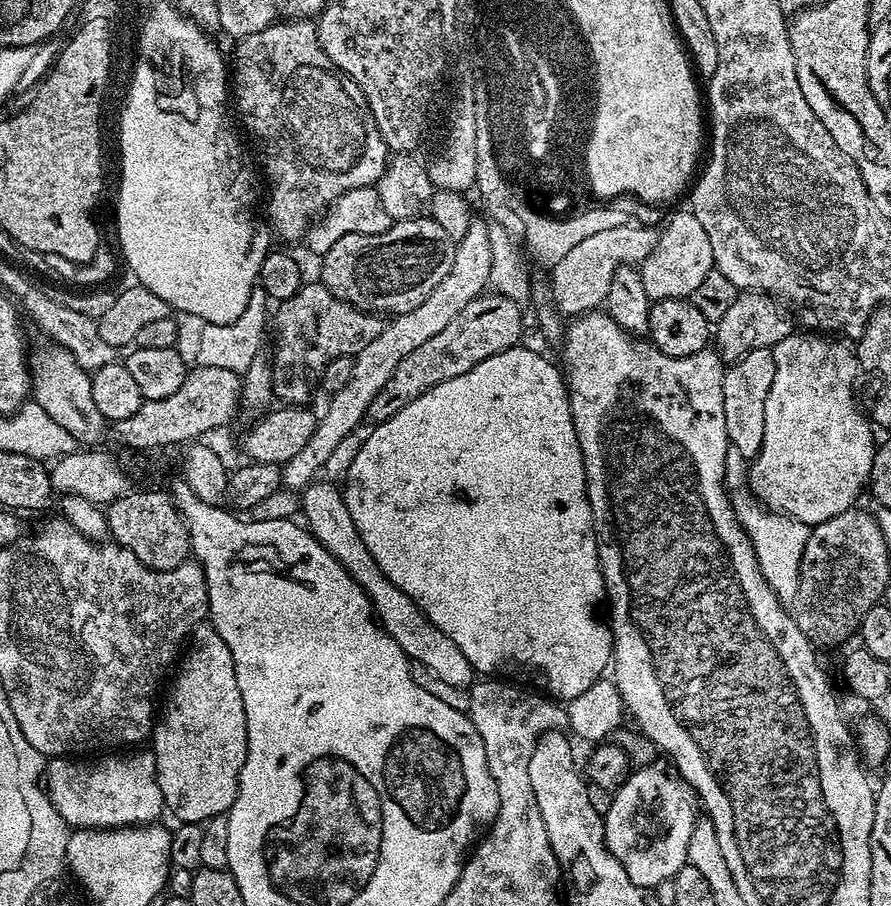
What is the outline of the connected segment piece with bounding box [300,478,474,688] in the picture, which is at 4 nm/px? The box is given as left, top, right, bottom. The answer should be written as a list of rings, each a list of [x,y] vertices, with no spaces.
[[[317,478],[303,489],[301,496],[304,496],[300,500],[300,508],[304,511],[303,523],[308,531],[356,579],[358,586],[362,586],[376,619],[386,634],[398,642],[409,661],[435,670],[450,686],[468,688],[474,680],[474,669],[470,662],[466,662],[466,654],[462,654],[462,650],[458,650],[458,646],[454,646],[454,642],[450,642],[450,638],[446,638],[446,634],[442,634],[442,630],[438,630],[438,626],[426,618],[424,611],[406,593],[398,590],[398,586],[394,586],[394,582],[390,582],[382,570],[378,570],[374,558],[370,558],[370,550],[366,550],[366,544],[354,526],[354,520],[350,518],[350,512],[346,510],[343,491],[335,483]]]

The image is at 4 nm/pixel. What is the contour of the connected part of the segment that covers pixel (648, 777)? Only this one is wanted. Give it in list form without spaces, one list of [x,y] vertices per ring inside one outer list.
[[[656,763],[641,764],[629,771],[624,785],[612,793],[610,810],[603,817],[604,841],[610,854],[622,864],[622,870],[630,874],[630,882],[641,890],[655,890],[659,884],[676,876],[680,867],[688,862],[690,834],[694,834],[698,819],[698,800],[692,789],[670,770],[667,763]]]

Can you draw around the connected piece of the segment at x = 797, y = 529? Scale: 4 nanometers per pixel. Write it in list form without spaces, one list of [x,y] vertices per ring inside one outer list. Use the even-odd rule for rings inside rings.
[[[759,502],[751,503],[739,505],[738,519],[752,542],[760,573],[763,574],[770,590],[774,590],[781,604],[791,605],[792,599],[798,594],[798,570],[802,562],[802,550],[809,540],[811,529],[809,525],[792,516],[771,511]]]

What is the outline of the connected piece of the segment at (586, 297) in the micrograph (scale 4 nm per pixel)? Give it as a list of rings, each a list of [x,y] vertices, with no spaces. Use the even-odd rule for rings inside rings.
[[[627,224],[602,230],[587,237],[585,241],[578,242],[550,270],[552,272],[551,301],[557,311],[563,317],[572,318],[601,307],[606,294],[609,293],[610,282],[613,281],[613,274],[617,269],[626,264],[636,266],[643,263],[643,260],[649,256],[650,250],[657,244],[658,236],[657,229]]]

